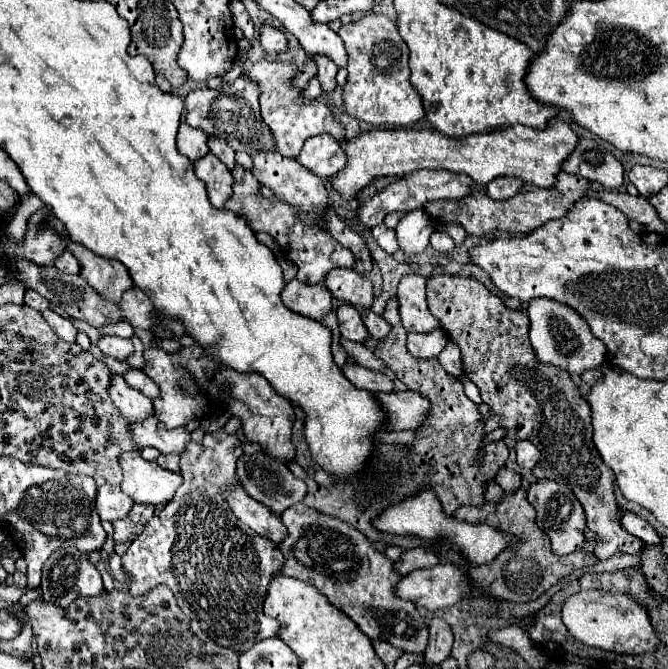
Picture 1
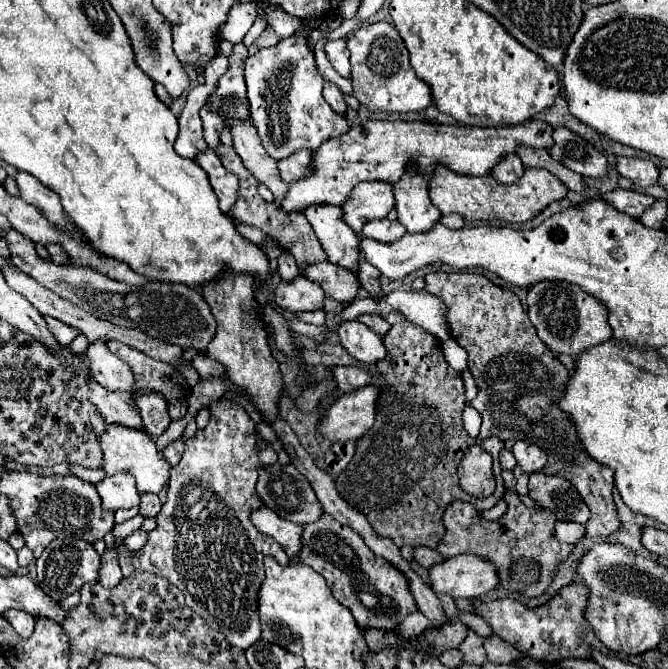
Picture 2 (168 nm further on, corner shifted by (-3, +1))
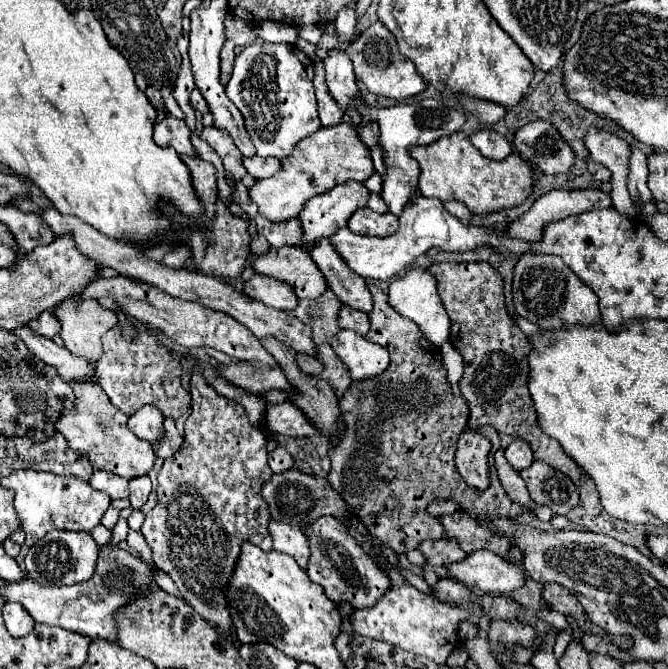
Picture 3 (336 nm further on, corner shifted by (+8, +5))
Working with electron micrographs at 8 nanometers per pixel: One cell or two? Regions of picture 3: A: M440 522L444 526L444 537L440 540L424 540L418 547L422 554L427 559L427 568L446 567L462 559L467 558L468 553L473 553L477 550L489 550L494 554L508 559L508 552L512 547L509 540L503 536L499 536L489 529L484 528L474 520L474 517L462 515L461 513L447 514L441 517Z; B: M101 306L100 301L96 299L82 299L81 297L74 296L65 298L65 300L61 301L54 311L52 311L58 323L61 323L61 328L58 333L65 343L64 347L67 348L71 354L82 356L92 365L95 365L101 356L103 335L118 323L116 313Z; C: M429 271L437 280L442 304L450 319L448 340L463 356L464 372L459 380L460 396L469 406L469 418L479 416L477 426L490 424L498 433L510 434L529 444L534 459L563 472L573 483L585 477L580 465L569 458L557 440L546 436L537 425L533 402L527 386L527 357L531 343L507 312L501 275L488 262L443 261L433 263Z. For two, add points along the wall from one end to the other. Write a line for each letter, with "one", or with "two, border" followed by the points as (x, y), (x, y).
A: two, border (444, 537), (452, 538), (467, 553)
B: one
C: one

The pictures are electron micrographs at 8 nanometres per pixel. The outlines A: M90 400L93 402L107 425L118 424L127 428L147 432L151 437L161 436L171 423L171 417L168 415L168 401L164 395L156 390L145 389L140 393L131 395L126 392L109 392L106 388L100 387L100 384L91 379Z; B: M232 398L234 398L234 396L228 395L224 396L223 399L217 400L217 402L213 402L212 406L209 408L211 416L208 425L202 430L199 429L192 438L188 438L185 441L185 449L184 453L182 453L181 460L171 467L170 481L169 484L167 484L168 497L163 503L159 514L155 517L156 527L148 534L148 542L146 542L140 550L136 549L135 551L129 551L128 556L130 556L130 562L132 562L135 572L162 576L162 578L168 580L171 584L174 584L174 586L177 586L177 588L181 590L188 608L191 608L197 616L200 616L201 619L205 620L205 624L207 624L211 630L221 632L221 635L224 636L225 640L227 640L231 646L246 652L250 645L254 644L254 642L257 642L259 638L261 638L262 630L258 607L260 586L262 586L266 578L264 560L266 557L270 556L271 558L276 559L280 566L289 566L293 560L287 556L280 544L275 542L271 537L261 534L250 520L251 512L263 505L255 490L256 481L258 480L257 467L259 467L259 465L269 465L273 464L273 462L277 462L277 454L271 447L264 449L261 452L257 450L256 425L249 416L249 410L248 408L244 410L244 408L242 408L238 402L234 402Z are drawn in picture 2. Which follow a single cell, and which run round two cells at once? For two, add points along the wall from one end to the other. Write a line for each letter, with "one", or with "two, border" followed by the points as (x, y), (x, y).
A: two, border (134, 395), (137, 410), (146, 431)
B: one

